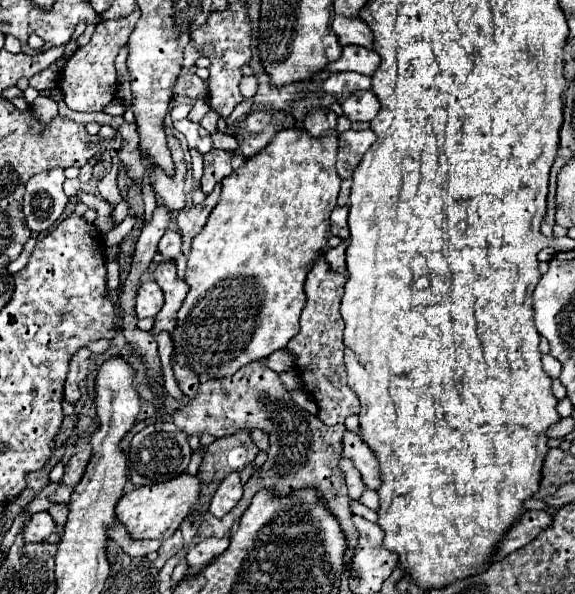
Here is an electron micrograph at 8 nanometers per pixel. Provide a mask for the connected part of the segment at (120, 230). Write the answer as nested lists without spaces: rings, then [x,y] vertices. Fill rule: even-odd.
[[[128,213],[126,215],[126,219],[120,223],[120,225],[116,225],[108,235],[106,235],[106,245],[108,247],[114,247],[114,245],[118,245],[130,231],[132,231],[132,227],[138,223],[138,217],[134,219],[134,215],[132,213]]]

